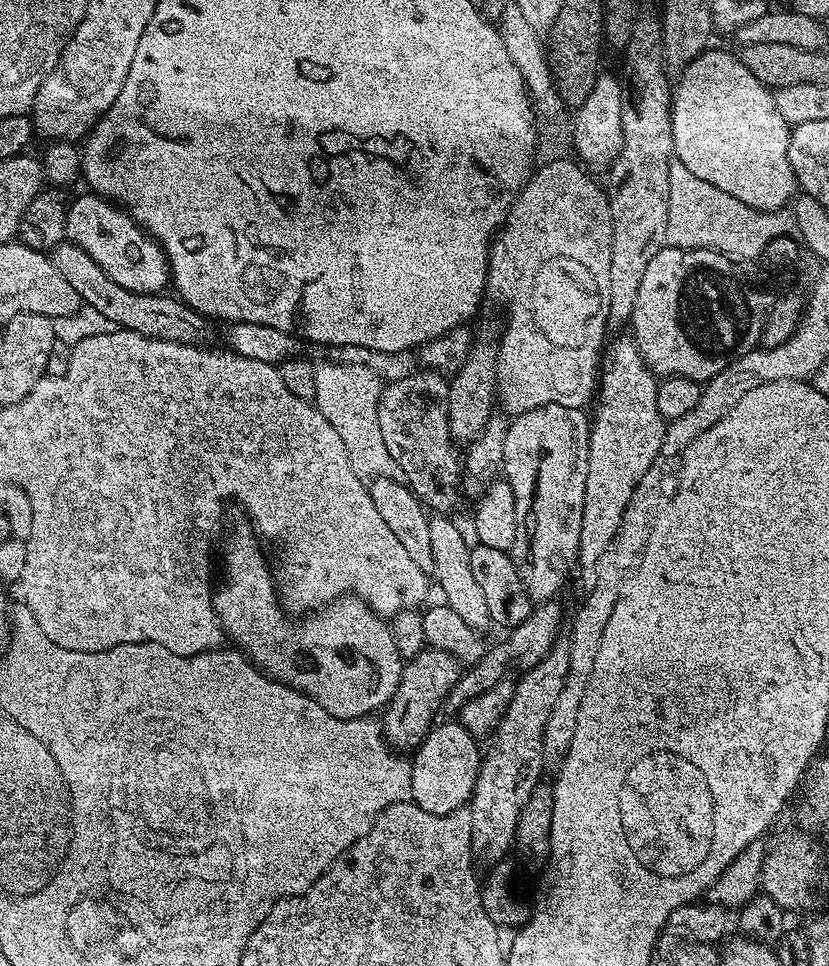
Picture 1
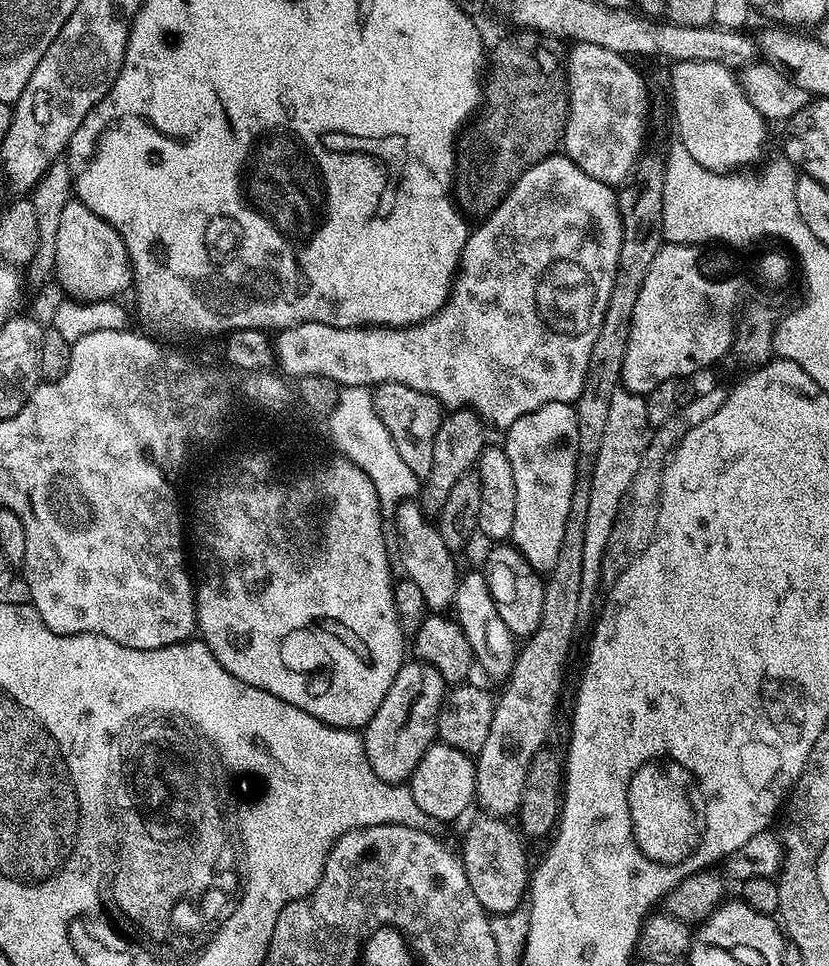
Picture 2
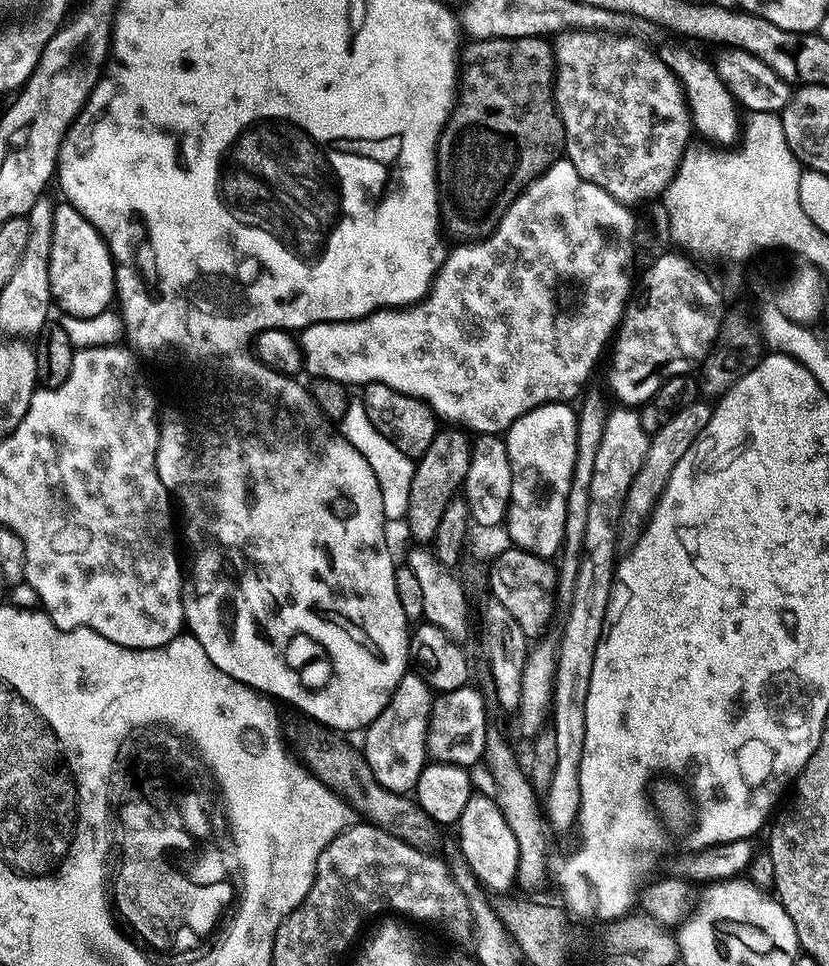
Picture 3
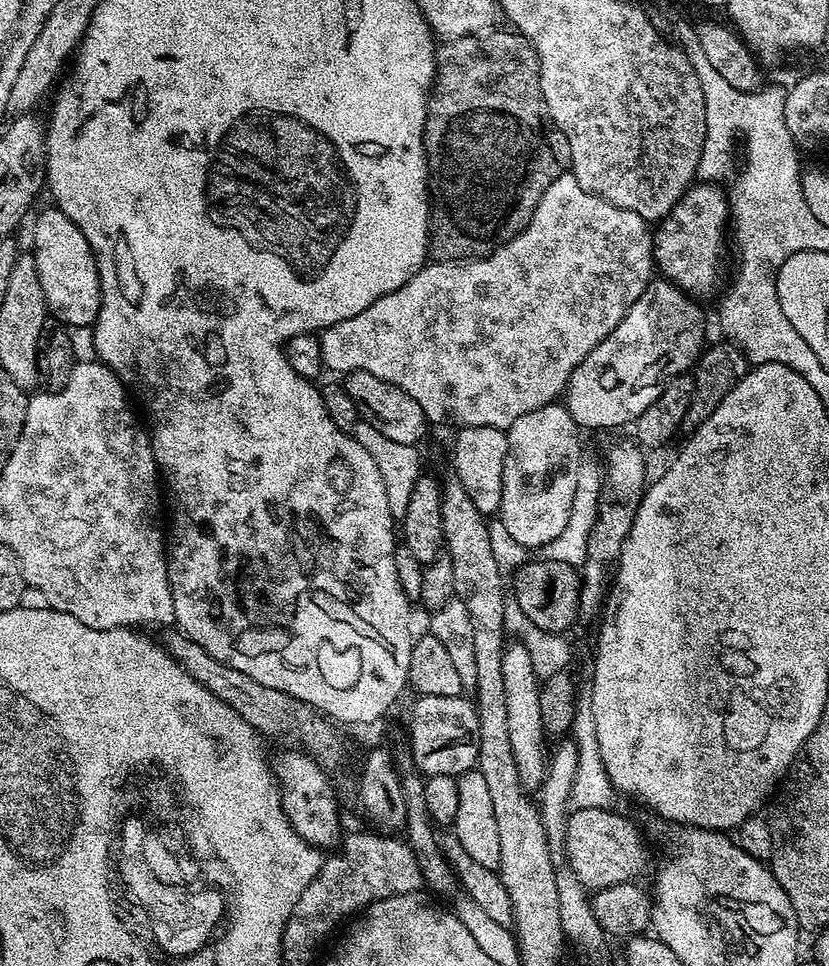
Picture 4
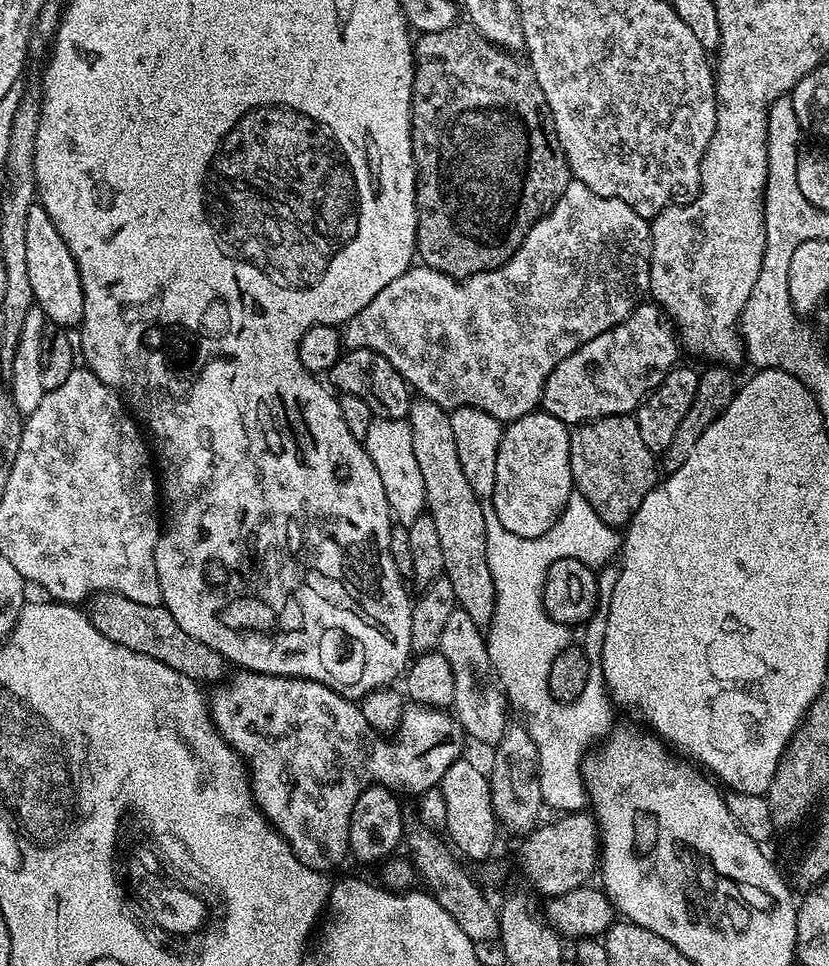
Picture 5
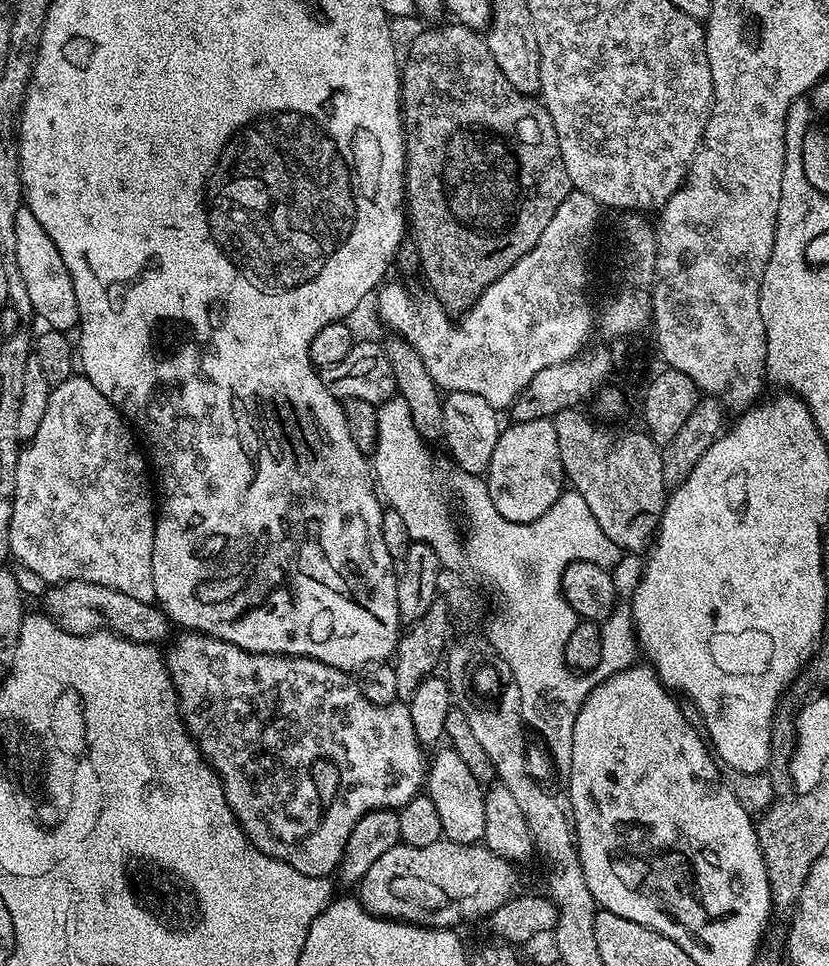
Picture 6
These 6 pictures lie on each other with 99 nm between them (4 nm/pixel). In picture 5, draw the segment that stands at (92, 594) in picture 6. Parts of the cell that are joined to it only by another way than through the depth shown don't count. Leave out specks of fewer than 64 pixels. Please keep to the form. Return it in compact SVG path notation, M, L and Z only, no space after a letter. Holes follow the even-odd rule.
M97 592L87 601L86 615L94 630L98 630L98 634L106 634L110 642L118 642L118 646L126 646L126 650L138 650L138 654L146 654L150 658L158 658L158 662L166 662L170 670L186 674L186 678L201 686L213 685L225 677L226 662L222 657L210 650L206 642L190 638L190 634L186 634L186 630L174 622L163 603L143 604L117 592Z

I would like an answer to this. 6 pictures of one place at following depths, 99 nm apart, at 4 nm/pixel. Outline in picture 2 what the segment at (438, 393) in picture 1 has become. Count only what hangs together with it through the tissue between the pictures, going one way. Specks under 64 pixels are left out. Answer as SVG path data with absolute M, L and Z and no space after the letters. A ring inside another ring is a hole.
M405 384L375 385L372 401L378 418L382 418L382 426L390 430L390 438L394 438L394 446L398 446L402 462L406 462L416 476L428 476L430 466L434 466L434 434L438 434L438 426L446 415L444 405L438 402L438 398Z

